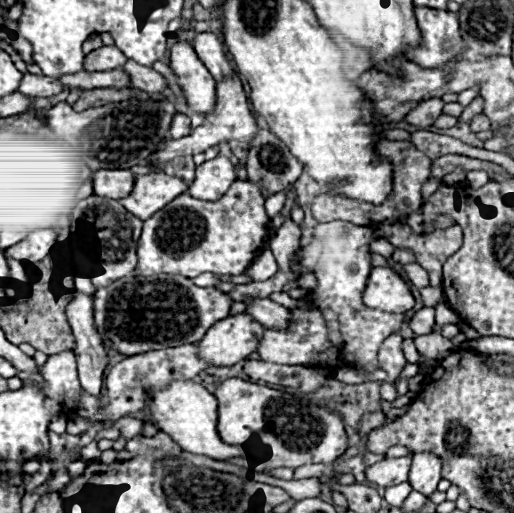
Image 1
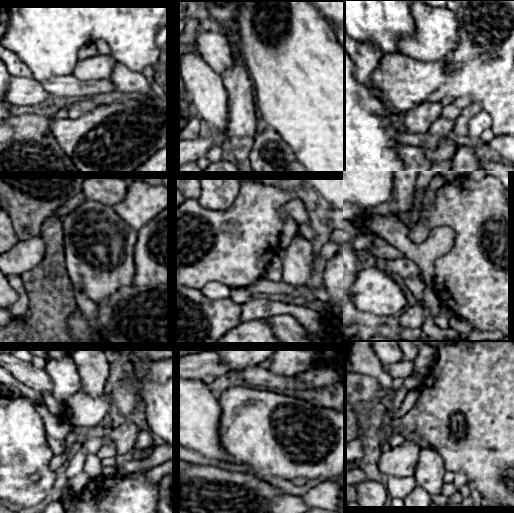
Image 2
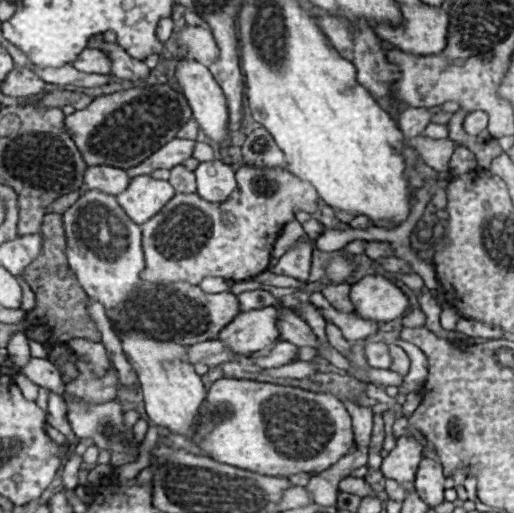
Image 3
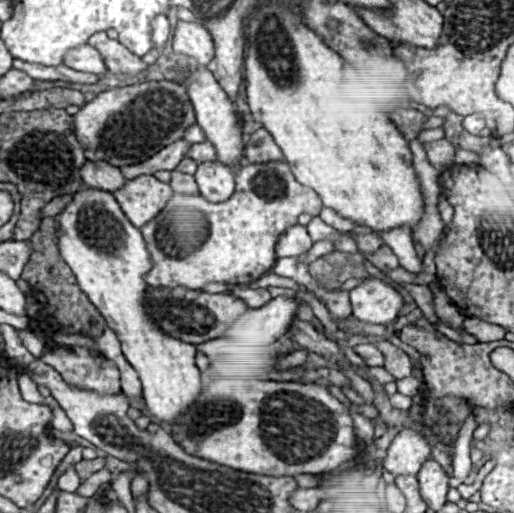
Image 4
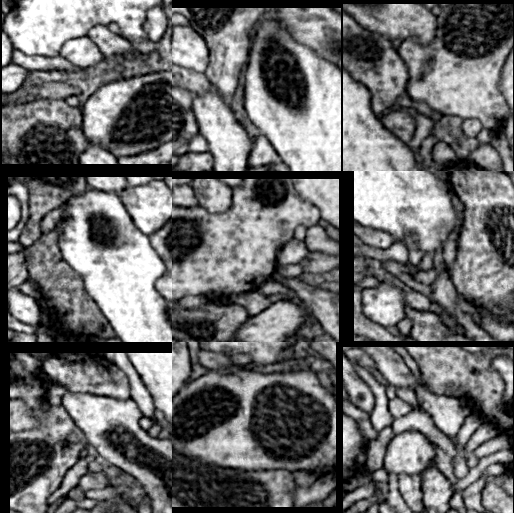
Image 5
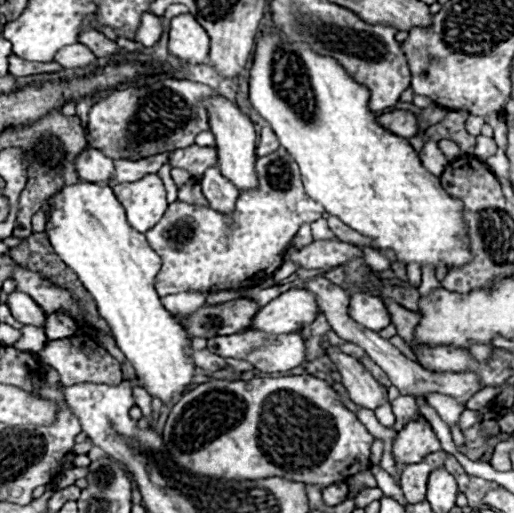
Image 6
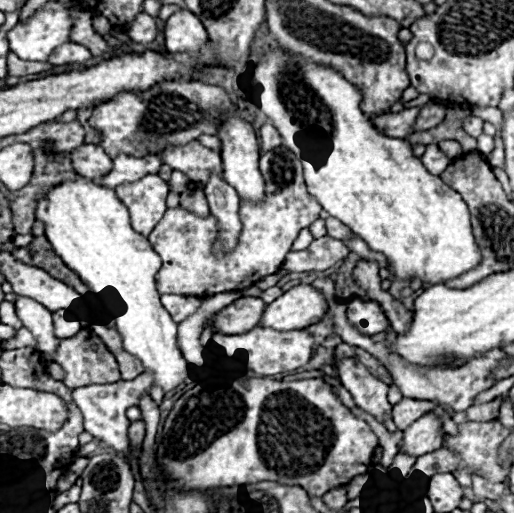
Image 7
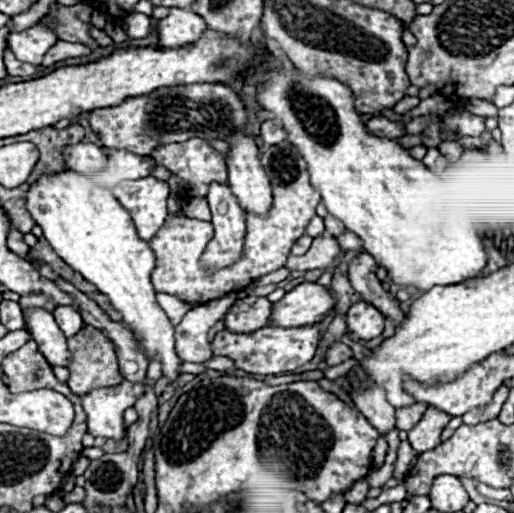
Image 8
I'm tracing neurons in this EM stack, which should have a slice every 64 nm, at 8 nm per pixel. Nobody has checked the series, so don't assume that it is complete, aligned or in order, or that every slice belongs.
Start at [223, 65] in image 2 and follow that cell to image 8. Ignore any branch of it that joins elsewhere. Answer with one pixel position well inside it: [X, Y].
[181, 27]

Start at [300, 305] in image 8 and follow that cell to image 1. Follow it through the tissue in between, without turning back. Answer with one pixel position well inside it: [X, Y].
[228, 343]

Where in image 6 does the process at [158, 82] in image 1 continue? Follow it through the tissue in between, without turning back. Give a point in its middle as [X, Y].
[97, 41]

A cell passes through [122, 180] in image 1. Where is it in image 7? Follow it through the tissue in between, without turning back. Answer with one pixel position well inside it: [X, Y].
[91, 162]

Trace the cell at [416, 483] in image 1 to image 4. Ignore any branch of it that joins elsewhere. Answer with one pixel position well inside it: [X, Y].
[434, 482]

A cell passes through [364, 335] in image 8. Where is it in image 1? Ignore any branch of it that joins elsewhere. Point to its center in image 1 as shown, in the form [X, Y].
[385, 291]

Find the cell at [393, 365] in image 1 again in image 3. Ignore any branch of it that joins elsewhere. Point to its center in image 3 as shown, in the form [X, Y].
[377, 356]

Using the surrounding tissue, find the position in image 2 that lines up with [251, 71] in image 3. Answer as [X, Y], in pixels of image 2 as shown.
[259, 73]

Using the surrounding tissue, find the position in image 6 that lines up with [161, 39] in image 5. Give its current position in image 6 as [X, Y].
[160, 46]

